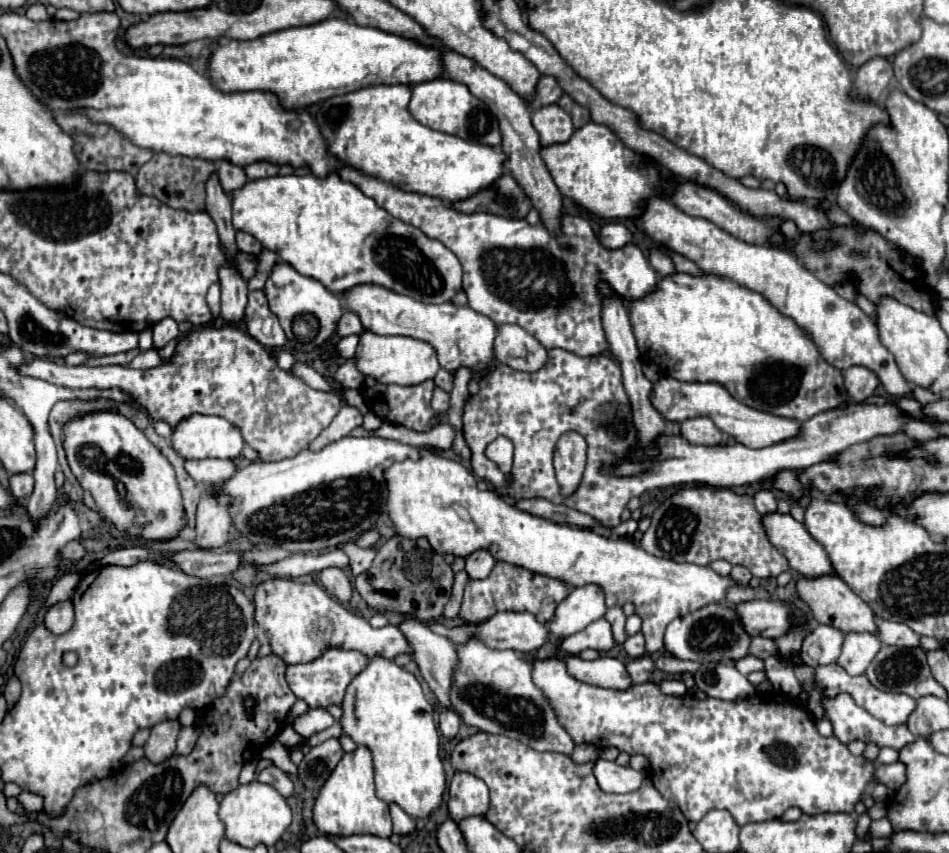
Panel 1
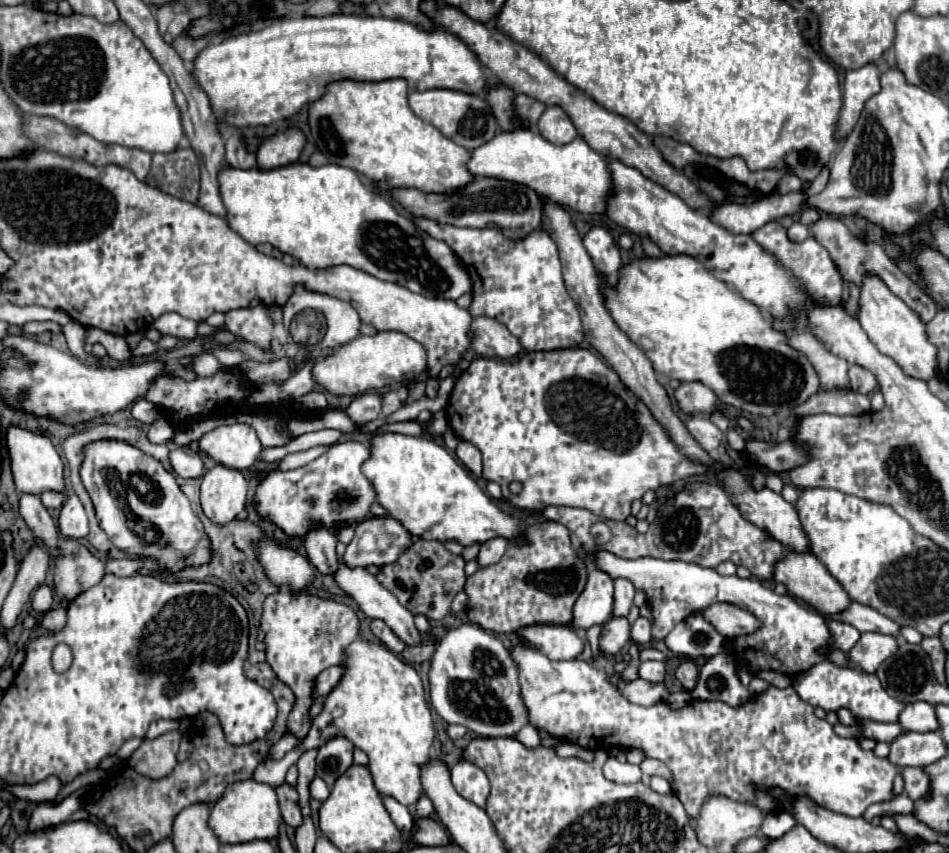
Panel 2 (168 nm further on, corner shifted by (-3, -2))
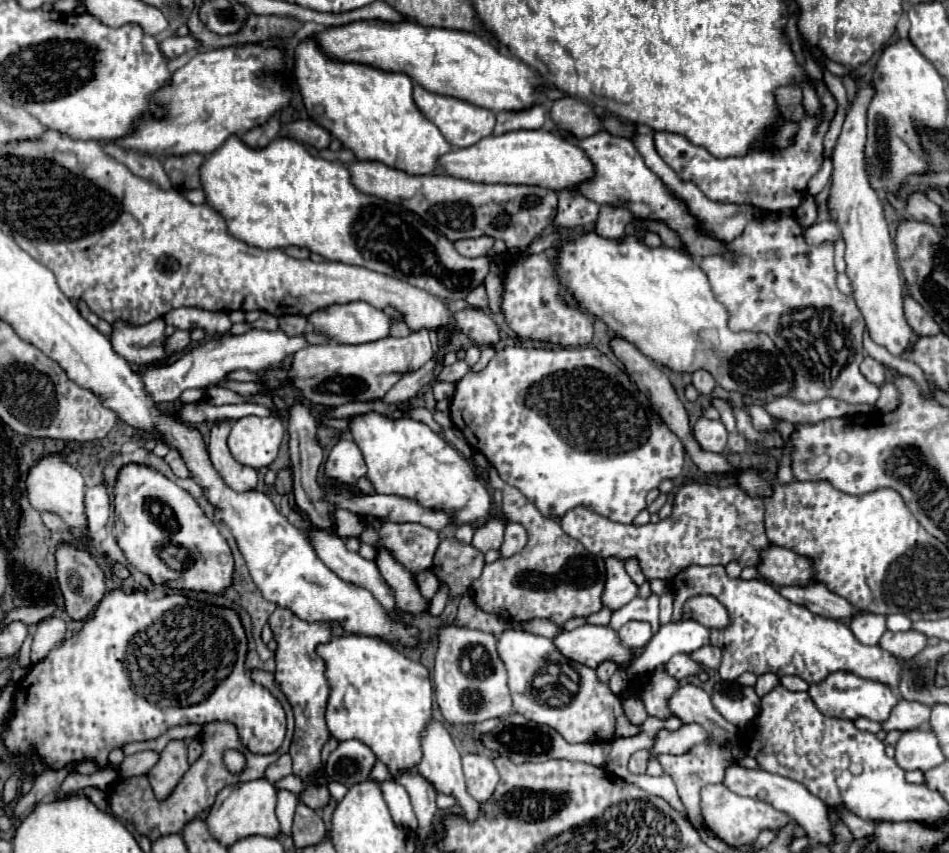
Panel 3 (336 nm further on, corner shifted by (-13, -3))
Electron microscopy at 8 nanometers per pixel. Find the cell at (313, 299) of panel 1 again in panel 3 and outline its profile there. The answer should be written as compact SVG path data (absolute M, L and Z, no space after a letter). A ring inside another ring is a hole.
M365 301L333 305L307 317L317 333L325 333L339 343L369 343L389 335L393 319Z

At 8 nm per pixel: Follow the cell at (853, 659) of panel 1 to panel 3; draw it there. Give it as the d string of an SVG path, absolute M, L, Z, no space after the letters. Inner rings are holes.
M915 629L901 631L901 633L887 631L881 637L879 645L885 647L887 651L893 651L893 655L897 655L899 659L913 659L919 651L927 647L927 637Z

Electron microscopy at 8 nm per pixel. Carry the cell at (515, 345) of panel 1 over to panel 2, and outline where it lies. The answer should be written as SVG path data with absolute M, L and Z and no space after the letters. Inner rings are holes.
M483 316L473 318L471 338L475 338L475 342L471 342L471 348L479 356L487 358L497 356L501 360L511 360L523 352L519 338L515 338L507 330L507 326L503 326L493 318L483 318Z

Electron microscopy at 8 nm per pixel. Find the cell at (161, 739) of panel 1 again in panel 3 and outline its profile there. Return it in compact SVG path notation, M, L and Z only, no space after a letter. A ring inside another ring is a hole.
M171 741L163 751L159 763L147 773L149 783L153 787L153 793L159 801L167 799L181 777L187 773L189 761L187 761L187 747L183 741Z

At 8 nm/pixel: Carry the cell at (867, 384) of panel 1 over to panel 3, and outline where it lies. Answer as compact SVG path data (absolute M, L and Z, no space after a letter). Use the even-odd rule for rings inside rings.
M873 357L863 359L861 373L875 385L883 385L883 381L885 381L885 367L879 361L875 361Z

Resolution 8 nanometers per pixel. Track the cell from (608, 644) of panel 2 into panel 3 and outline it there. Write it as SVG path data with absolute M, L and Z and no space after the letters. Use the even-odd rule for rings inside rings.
M629 621L619 629L621 643L625 643L627 647L633 647L633 649L645 647L651 637L653 637L651 625L645 621Z

